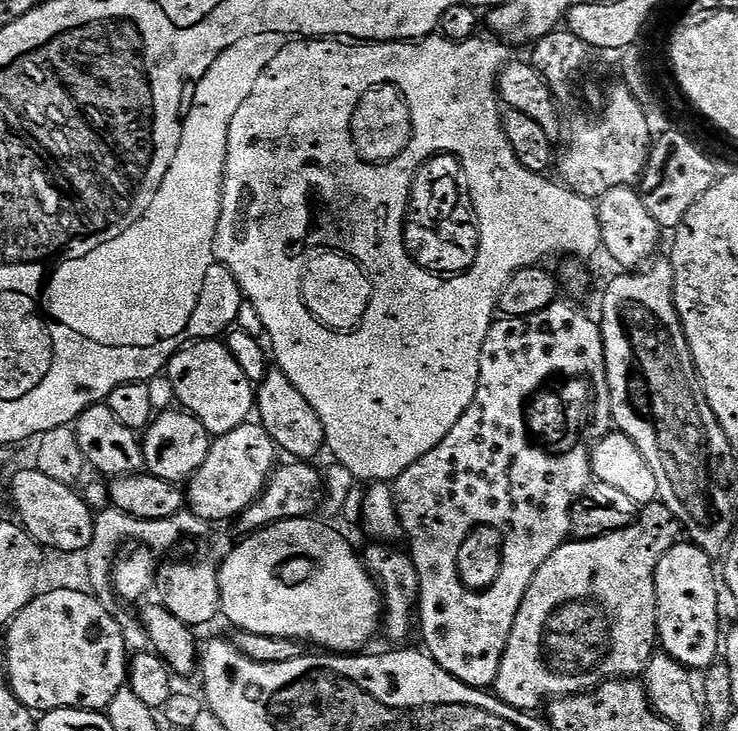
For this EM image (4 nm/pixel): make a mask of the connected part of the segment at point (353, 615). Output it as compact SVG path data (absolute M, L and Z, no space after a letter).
M301 518L299 520L279 520L276 524L270 524L266 528L260 529L243 537L244 541L225 558L224 564L219 565L220 569L220 610L223 619L228 619L233 629L250 634L266 634L274 638L283 640L299 640L307 642L309 645L317 644L317 649L327 650L332 654L356 654L367 640L372 640L382 628L382 593L373 577L364 567L365 561L359 551L352 549L352 544L348 540L343 540L332 528L327 528L324 524L319 524L316 518Z

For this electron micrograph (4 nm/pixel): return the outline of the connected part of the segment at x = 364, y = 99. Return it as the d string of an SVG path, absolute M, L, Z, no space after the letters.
M376 80L376 84L368 84L356 96L352 116L348 116L348 148L352 148L356 164L364 164L364 168L392 168L400 155L412 148L412 140L416 140L416 116L412 116L408 92L400 88L400 80Z

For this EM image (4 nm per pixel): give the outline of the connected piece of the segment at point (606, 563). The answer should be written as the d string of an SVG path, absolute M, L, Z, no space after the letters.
M662 503L646 504L639 509L638 515L627 528L620 528L616 532L608 532L605 536L599 536L593 540L569 539L563 544L534 574L530 582L530 590L522 598L522 606L518 610L518 618L514 618L514 626L510 630L510 638L506 642L506 650L502 654L502 666L498 670L498 678L494 685L495 695L503 704L516 708L520 712L535 713L540 703L559 700L562 696L579 696L581 692L587 692L605 684L608 680L626 680L636 678L643 673L653 658L658 648L656 634L656 567L662 558L681 539L682 529L680 523L670 514L670 510Z

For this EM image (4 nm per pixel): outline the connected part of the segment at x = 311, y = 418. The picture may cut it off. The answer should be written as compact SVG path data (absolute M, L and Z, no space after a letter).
M269 370L264 380L255 389L256 402L254 405L255 415L258 422L270 434L270 438L276 443L277 449L284 452L285 457L296 462L312 462L315 456L325 451L324 431L318 414L314 414L314 406L302 398L298 386L286 378L286 374L279 370Z

